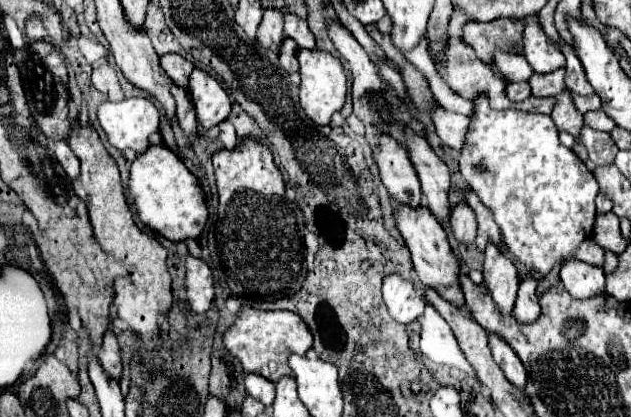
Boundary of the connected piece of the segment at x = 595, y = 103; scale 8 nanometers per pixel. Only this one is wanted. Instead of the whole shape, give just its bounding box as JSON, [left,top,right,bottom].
[570,92,602,114]

